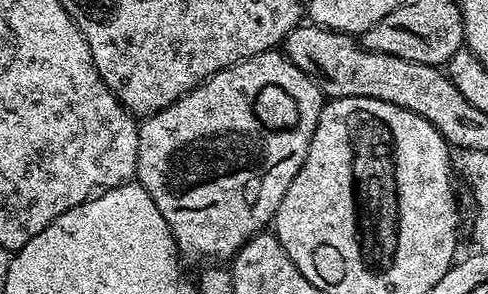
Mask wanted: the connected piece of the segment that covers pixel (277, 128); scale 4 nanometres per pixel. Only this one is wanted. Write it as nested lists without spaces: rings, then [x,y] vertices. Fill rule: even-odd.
[[[273,48],[264,54],[255,54],[245,62],[236,62],[232,66],[227,66],[226,69],[201,82],[199,86],[195,86],[190,92],[183,94],[174,104],[162,108],[162,112],[152,114],[139,123],[135,181],[148,193],[150,200],[158,204],[158,212],[162,212],[162,220],[166,220],[172,238],[176,241],[176,249],[185,259],[231,259],[237,250],[243,248],[255,234],[261,233],[267,227],[264,226],[267,222],[269,225],[275,219],[278,204],[282,204],[282,196],[286,196],[286,188],[290,188],[294,176],[298,176],[298,168],[302,168],[306,160],[306,152],[310,148],[310,140],[314,136],[314,128],[318,124],[320,109],[323,108],[325,101],[314,79],[306,76],[306,72],[302,72],[302,68],[294,65],[279,49]]]

